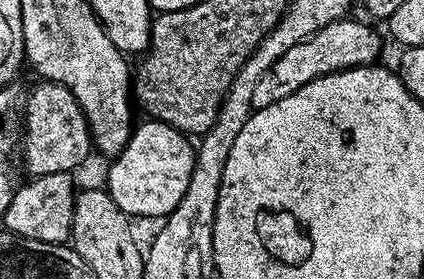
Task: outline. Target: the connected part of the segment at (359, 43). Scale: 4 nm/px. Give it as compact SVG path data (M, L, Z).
M354 18L337 19L312 37L292 45L292 49L288 49L288 53L284 53L284 57L274 62L272 69L268 69L260 77L260 82L252 92L252 105L255 109L276 105L276 101L288 97L288 93L296 93L296 89L308 85L308 81L316 81L316 77L347 71L349 67L369 67L377 64L378 54L382 51L382 39L369 27L369 22L361 23Z

